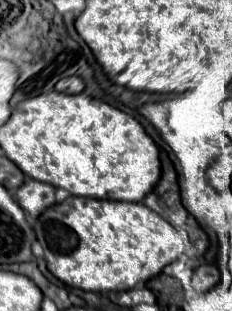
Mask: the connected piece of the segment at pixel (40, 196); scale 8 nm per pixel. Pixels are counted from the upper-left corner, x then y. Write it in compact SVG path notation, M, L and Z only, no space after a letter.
M28 178L16 192L18 204L26 210L28 216L38 218L48 206L56 202L56 188L48 186L44 182L36 182Z

